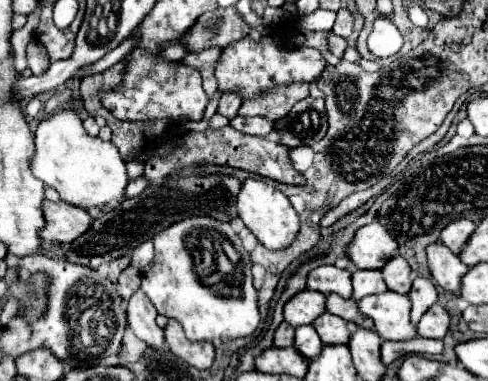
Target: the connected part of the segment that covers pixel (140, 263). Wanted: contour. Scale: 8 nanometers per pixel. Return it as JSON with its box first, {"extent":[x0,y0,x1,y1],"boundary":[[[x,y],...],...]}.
{"extent":[130,241,154,273],"boundary":[[[146,241],[132,250],[130,267],[142,273],[142,269],[146,269],[146,265],[150,265],[152,259],[154,259],[154,247],[152,247],[152,241]]]}

